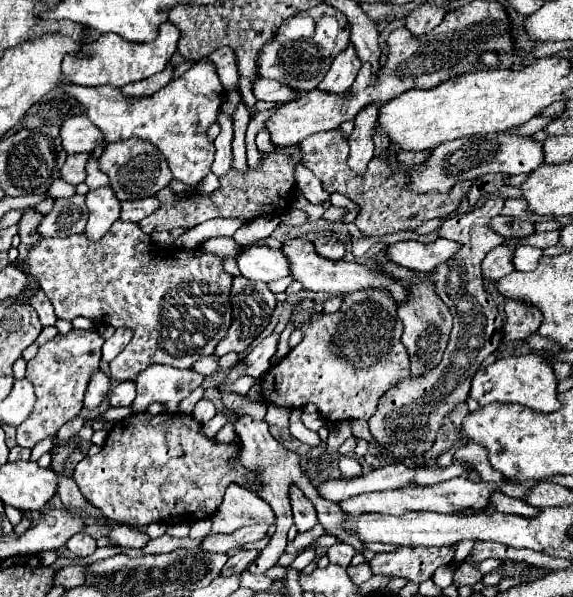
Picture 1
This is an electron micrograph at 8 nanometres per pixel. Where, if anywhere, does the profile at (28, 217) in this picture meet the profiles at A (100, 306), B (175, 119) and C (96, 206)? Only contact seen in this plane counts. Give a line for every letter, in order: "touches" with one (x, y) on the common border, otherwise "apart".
A: touches (27, 249)
B: apart
C: apart

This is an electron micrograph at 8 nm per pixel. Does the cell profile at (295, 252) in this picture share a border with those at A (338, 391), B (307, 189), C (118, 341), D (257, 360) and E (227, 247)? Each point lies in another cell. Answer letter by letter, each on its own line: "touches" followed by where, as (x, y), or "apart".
A: touches (375, 289)
B: apart
C: apart
D: apart
E: apart

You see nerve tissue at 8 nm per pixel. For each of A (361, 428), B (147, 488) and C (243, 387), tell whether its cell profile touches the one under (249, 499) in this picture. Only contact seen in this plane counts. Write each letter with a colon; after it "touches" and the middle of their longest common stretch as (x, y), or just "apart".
A: apart
B: touches (224, 493)
C: apart

